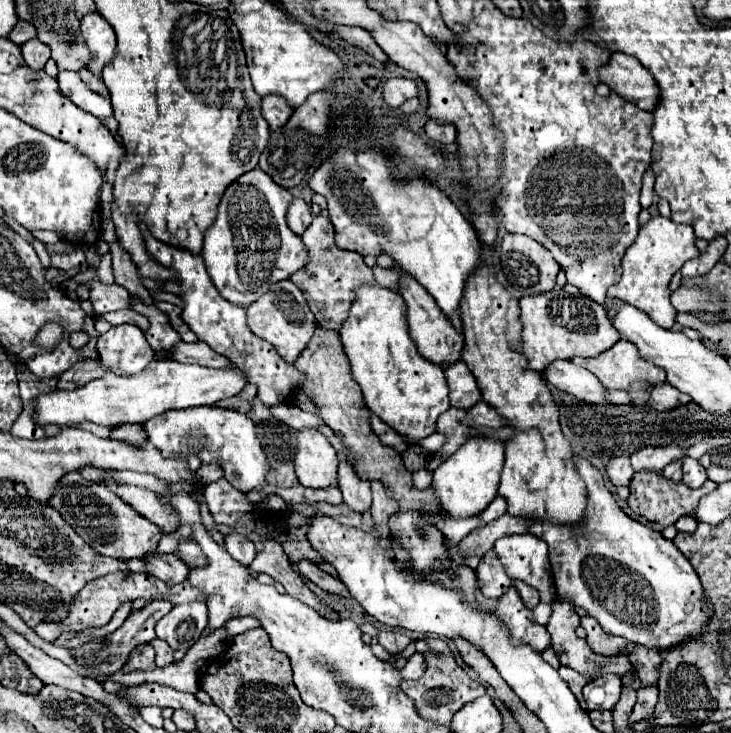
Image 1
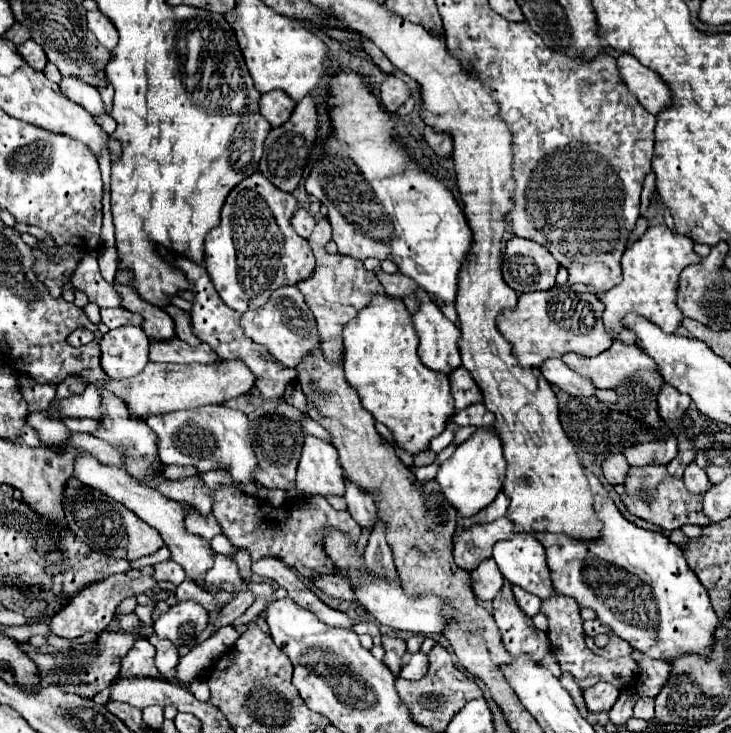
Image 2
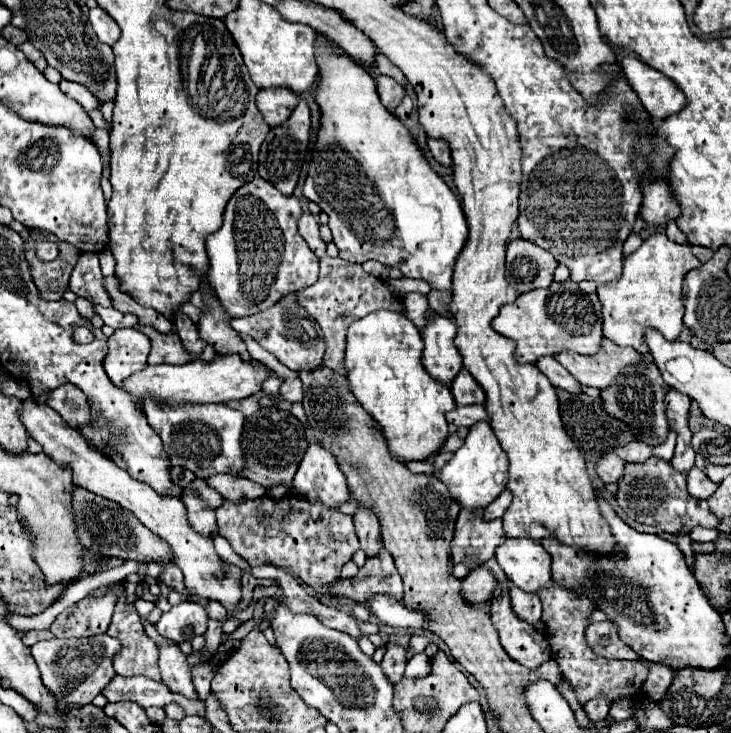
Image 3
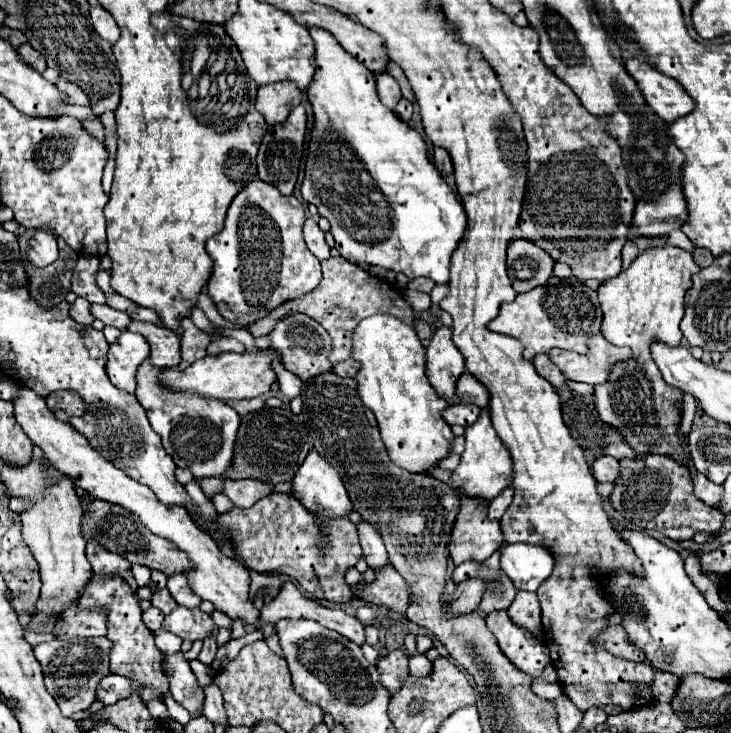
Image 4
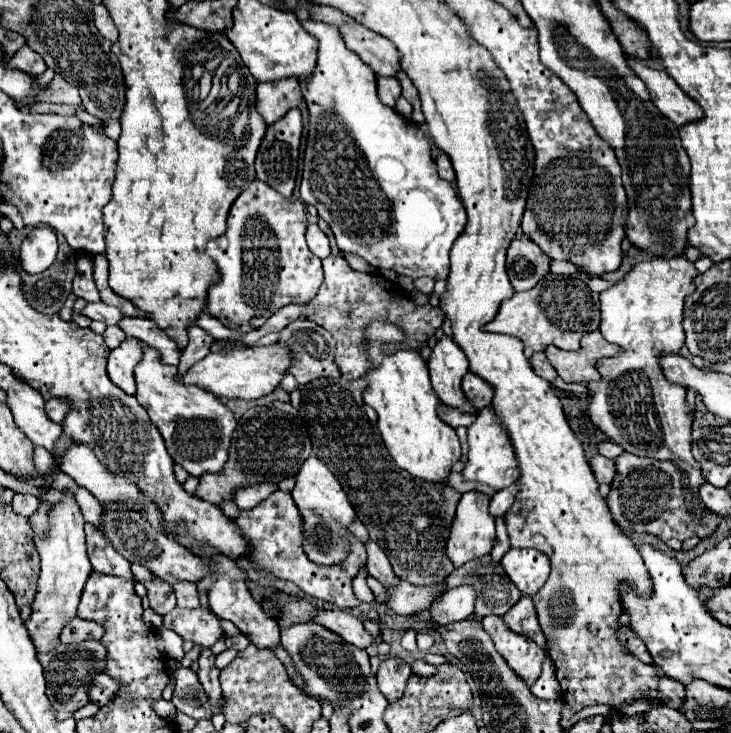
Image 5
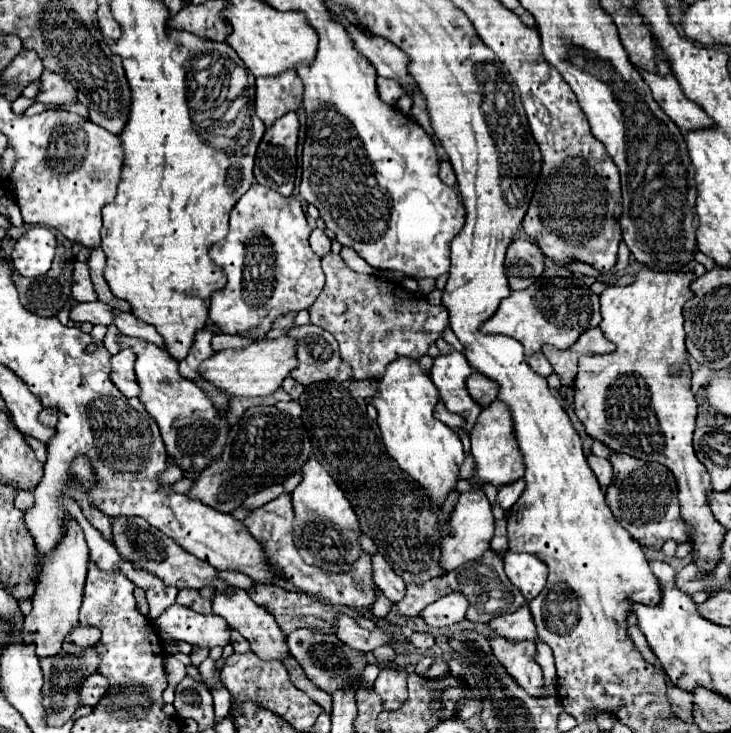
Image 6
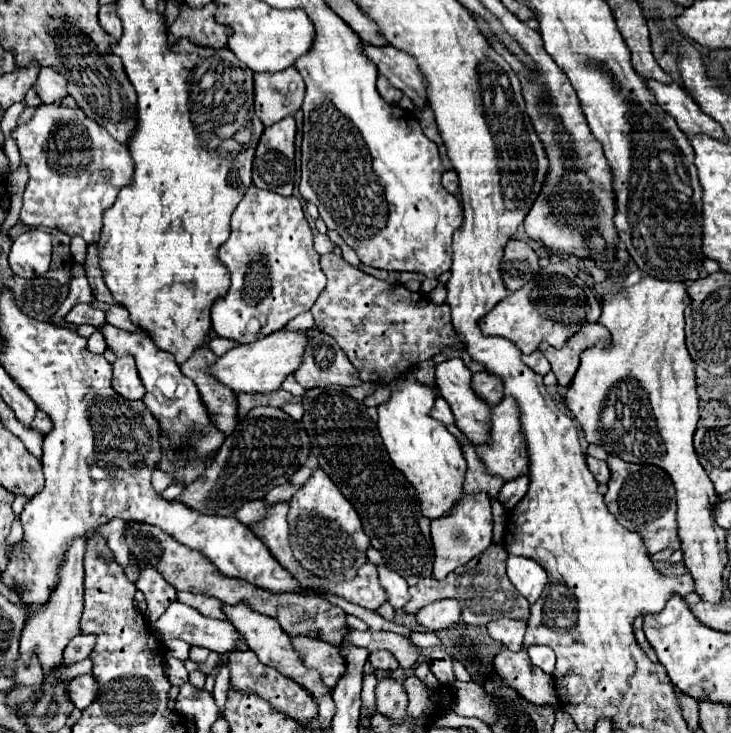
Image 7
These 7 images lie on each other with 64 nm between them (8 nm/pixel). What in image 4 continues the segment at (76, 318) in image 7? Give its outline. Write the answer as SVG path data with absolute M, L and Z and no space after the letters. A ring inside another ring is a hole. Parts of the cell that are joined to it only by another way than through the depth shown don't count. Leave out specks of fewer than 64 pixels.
M92 304L90 310L92 310L94 318L102 320L102 322L108 324L108 326L120 328L120 330L128 328L128 324L132 322L132 318L130 318L128 314L124 314L124 312L120 312L120 310L112 310L112 308L108 308L106 304L104 304L104 306L100 306L100 304Z

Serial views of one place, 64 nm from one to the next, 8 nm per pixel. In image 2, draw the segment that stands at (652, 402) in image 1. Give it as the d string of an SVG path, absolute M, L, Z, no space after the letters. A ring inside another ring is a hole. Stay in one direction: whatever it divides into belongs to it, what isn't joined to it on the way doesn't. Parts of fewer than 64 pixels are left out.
M664 384L658 392L658 412L664 420L668 420L672 424L672 428L678 428L678 422L682 420L690 402L692 400L688 394L680 394L670 384Z

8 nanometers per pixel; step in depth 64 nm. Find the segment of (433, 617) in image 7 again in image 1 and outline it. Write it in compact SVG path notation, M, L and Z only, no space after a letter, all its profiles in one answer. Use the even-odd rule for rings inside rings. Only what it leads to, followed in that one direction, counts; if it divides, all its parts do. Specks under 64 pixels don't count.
M488 550L478 568L476 568L480 590L486 598L500 598L504 592L508 592L510 586L514 586L514 580L504 572L504 564L500 564L500 558L494 550Z

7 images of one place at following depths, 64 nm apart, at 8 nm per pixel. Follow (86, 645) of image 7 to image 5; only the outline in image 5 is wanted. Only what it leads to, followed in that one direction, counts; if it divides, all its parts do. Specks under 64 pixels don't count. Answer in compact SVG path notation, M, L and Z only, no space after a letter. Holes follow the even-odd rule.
M74 616L62 628L60 642L64 642L64 644L78 644L78 642L88 640L88 638L100 640L102 634L104 634L104 628L100 628L100 624L96 624L94 620L84 620L80 616Z

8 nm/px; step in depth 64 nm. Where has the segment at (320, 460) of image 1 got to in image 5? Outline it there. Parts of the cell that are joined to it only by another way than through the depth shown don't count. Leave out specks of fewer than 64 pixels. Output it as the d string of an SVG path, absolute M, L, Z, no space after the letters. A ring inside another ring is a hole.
M310 456L302 464L296 476L292 498L304 518L304 550L308 558L316 564L328 564L328 566L342 562L344 556L348 554L348 544L342 540L342 534L356 514L352 504L348 502L346 492L340 488L340 482L326 468L326 464L320 462L318 456Z

